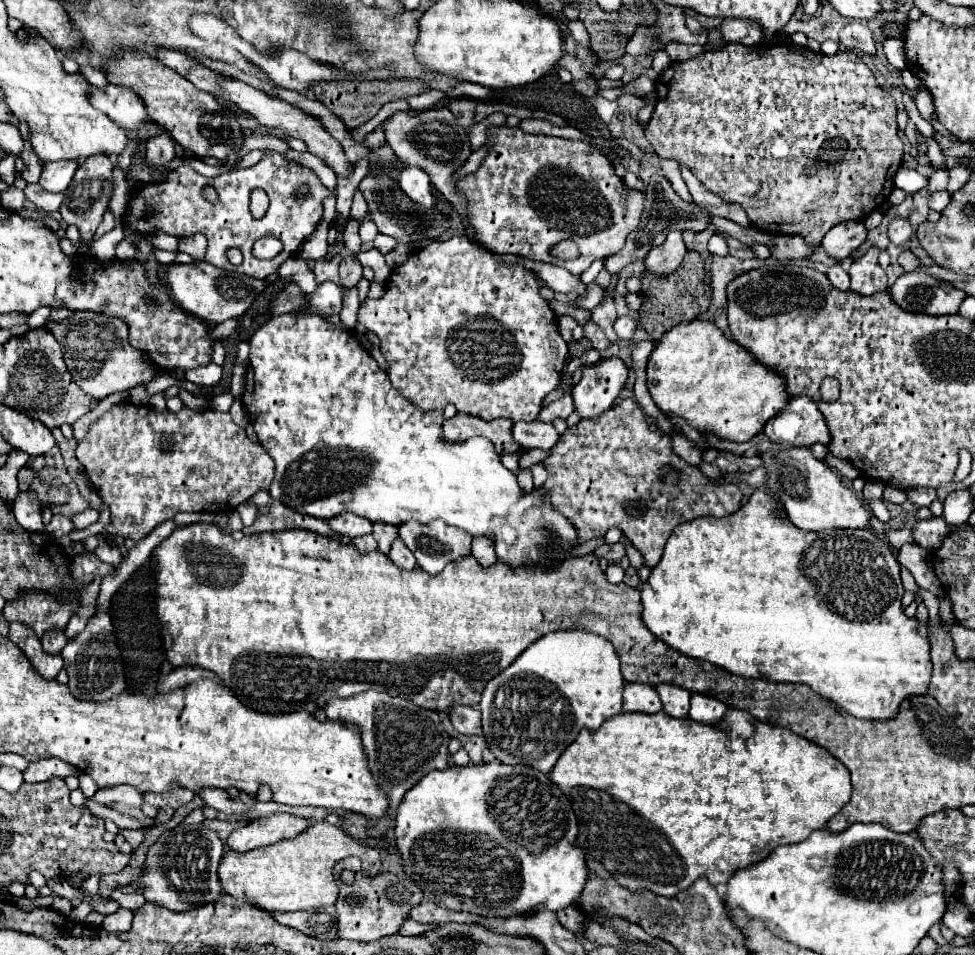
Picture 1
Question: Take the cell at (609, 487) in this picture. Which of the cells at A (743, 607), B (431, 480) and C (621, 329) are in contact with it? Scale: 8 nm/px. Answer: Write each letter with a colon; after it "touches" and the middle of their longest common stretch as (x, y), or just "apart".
A: touches (686, 522)
B: touches (562, 513)
C: apart

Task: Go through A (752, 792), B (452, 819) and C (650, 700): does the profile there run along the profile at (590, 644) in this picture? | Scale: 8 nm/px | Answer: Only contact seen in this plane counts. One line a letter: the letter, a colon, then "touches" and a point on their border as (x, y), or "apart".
A: touches (578, 733)
B: touches (523, 764)
C: touches (621, 696)

